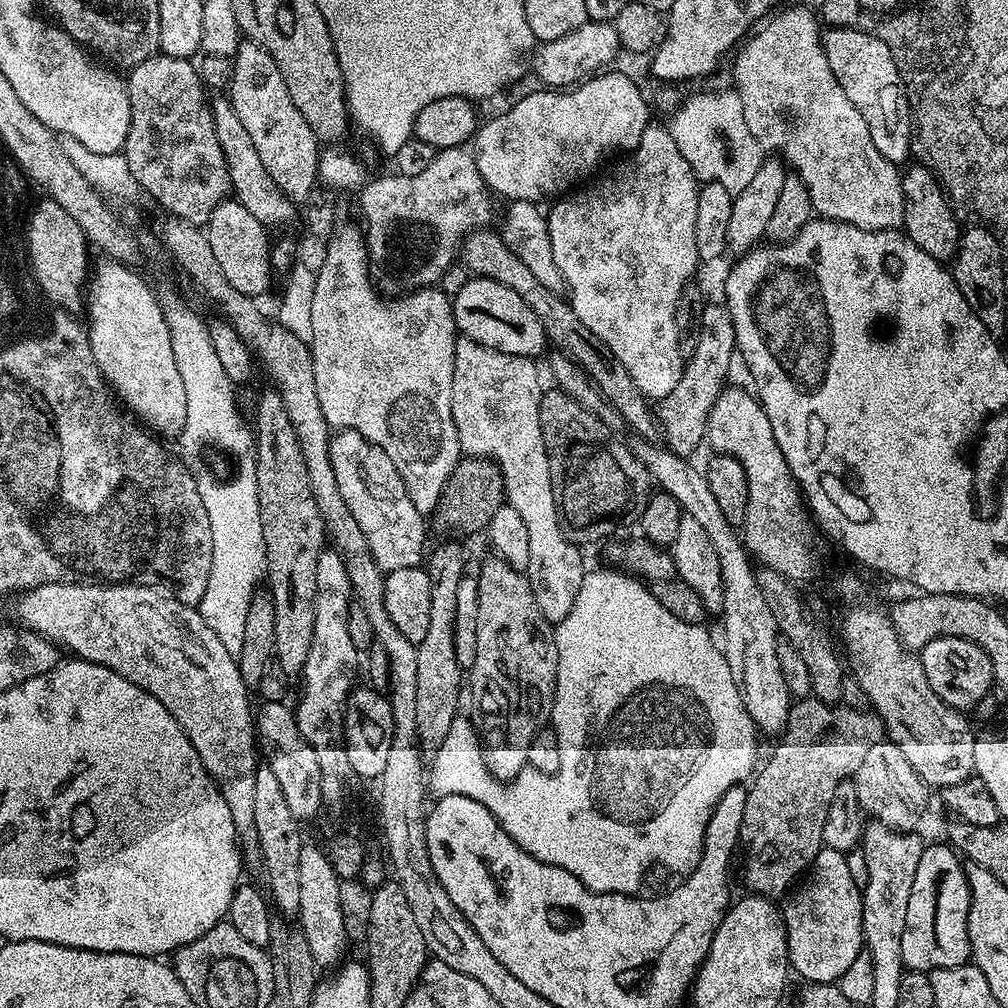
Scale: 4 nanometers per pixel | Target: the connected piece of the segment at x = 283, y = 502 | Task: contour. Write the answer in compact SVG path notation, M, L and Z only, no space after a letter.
M268 386L256 404L256 424L254 420L254 455L256 457L256 485L258 486L258 506L264 539L264 562L266 584L272 587L270 598L274 602L274 642L279 671L288 676L299 677L308 667L310 646L314 638L314 598L318 590L318 558L326 551L326 533L318 502L314 502L314 490L310 486L310 473L302 458L302 446L298 444L298 434L290 424L290 414L282 402L279 387Z

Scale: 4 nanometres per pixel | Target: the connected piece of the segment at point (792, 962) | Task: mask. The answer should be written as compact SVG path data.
M820 848L795 889L796 894L782 908L789 965L807 983L835 983L864 950L863 893L848 859L833 848Z

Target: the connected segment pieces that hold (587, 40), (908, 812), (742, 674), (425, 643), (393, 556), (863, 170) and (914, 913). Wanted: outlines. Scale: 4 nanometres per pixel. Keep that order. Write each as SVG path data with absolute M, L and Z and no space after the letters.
M589 20L588 23L578 26L570 34L557 40L545 40L535 49L531 57L531 65L536 70L536 76L541 80L541 85L551 86L556 90L568 90L579 86L586 80L605 71L608 64L617 59L621 51L620 39L615 23L606 20Z
M889 740L870 746L852 783L861 811L892 831L915 831L930 802L928 785L914 772L913 766L903 757L902 750Z
M640 438L631 445L632 453L648 473L651 483L659 491L670 494L674 502L678 502L681 513L692 516L694 522L706 530L710 542L714 542L714 550L718 553L718 566L722 566L722 586L724 587L724 640L722 651L730 666L730 674L740 691L744 708L748 711L752 723L761 733L779 734L786 726L788 711L792 709L794 700L790 695L786 682L782 678L782 666L778 666L778 650L776 642L778 629L776 619L772 617L770 606L766 606L766 598L762 598L762 590L756 585L756 572L750 559L741 533L722 514L718 501L706 482L703 471L695 468L691 459L665 450L655 448L652 442Z
M440 544L431 549L426 560L426 571L432 590L430 592L430 627L426 629L426 638L416 644L416 697L414 706L418 706L418 730L421 745L439 746L453 731L452 719L456 716L456 707L460 704L460 684L465 683L460 657L456 655L456 611L458 610L458 586L466 575L464 568L464 548L460 544Z
M345 428L337 431L330 442L330 466L334 466L338 491L350 514L354 514L354 522L366 534L366 546L370 546L380 569L387 574L397 566L421 567L426 560L425 517L410 502L410 494L388 455L374 442L362 438L362 434Z
M788 8L785 12L779 12L763 25L765 28L757 36L749 35L735 53L732 80L736 83L733 84L734 91L742 102L746 130L765 153L779 154L787 167L799 176L809 192L811 211L817 217L846 222L850 226L875 232L903 229L901 173L897 165L878 154L874 142L870 142L870 130L866 130L862 114L854 110L854 102L850 102L842 86L838 86L838 80L826 62L817 13L813 9L812 13L808 8Z
M929 843L918 858L910 902L906 905L906 930L902 930L902 958L905 969L932 973L936 968L949 968L969 963L970 936L967 916L971 898L968 874L955 848L947 843Z

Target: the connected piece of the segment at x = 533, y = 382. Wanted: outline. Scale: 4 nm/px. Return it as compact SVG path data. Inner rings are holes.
M463 338L457 339L456 349L454 350L454 378L452 379L452 397L450 398L450 406L454 414L454 426L458 430L458 442L460 443L460 451L465 457L480 456L492 457L500 464L501 470L505 478L505 498L507 507L513 508L522 518L522 522L526 522L526 534L530 538L530 554L526 561L526 575L528 577L528 585L534 596L534 602L538 606L541 617L545 621L558 622L562 618L566 618L566 614L570 612L570 606L574 604L574 598L580 589L580 583L586 571L584 560L580 557L580 552L573 541L564 537L564 531L560 528L560 519L558 518L558 510L554 502L554 490L550 482L550 466L548 465L548 455L546 454L546 446L544 445L544 431L540 425L540 397L542 395L542 387L540 388L540 372L536 369L537 361L526 356L511 356L510 354L502 354L493 348L482 346L473 340Z

